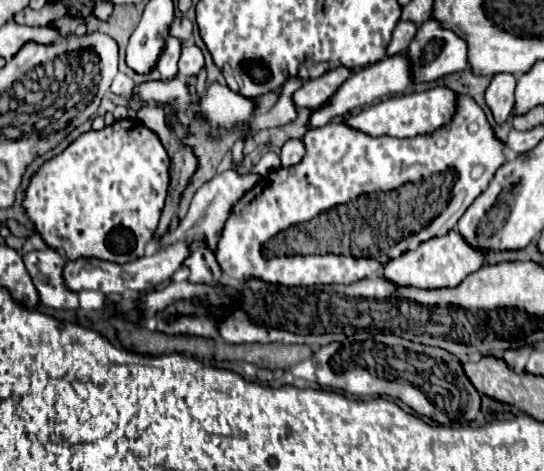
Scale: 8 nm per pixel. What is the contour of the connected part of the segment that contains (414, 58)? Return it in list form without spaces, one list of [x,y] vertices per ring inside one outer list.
[[[426,20],[416,36],[412,38],[410,46],[406,48],[406,58],[410,62],[410,74],[412,74],[412,82],[420,84],[420,82],[434,82],[442,76],[448,76],[452,72],[460,72],[468,68],[466,62],[466,42],[462,38],[458,38],[452,30],[442,28],[436,20]]]

